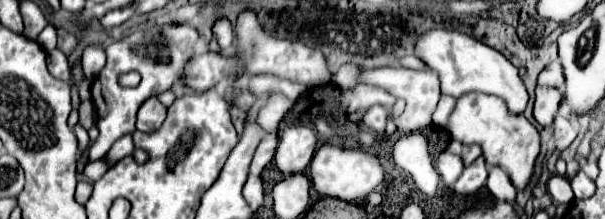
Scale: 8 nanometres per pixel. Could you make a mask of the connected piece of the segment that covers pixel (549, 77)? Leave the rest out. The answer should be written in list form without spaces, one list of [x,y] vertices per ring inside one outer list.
[[[560,60],[552,62],[550,66],[546,66],[540,76],[538,76],[538,84],[544,86],[554,86],[554,88],[564,88],[564,70],[560,68]]]

